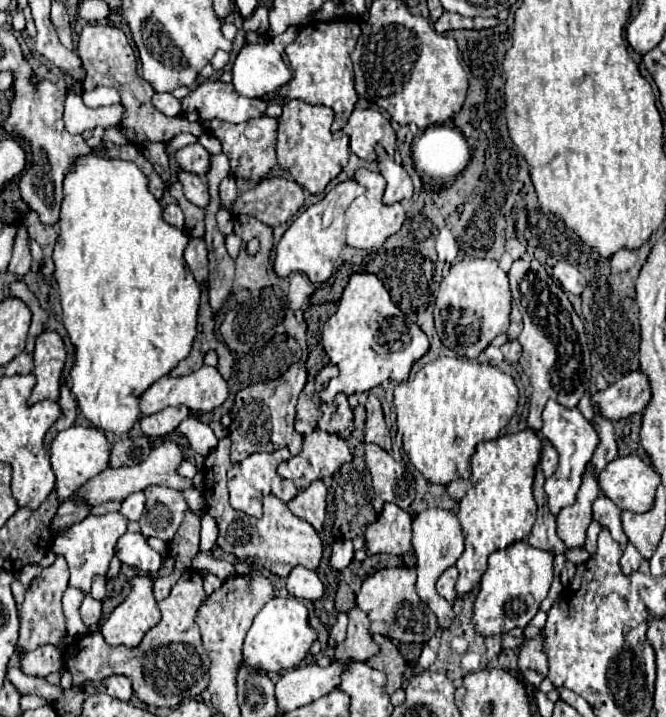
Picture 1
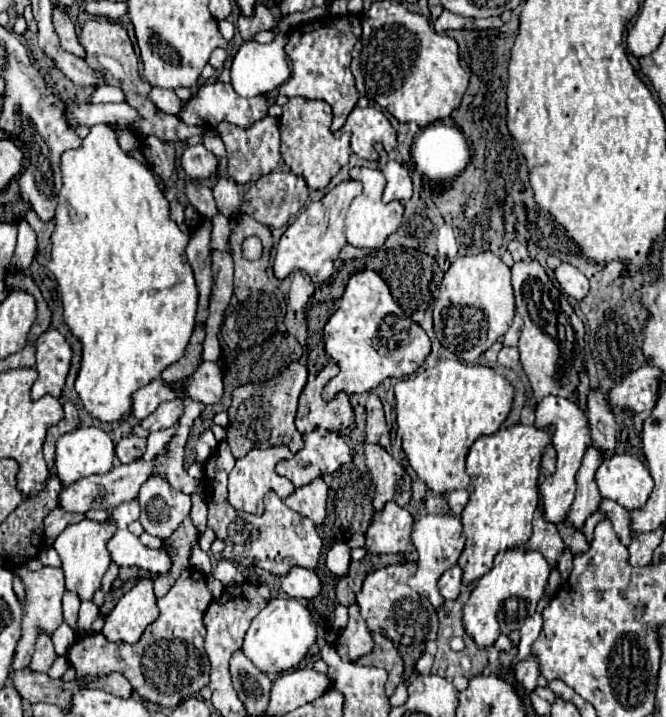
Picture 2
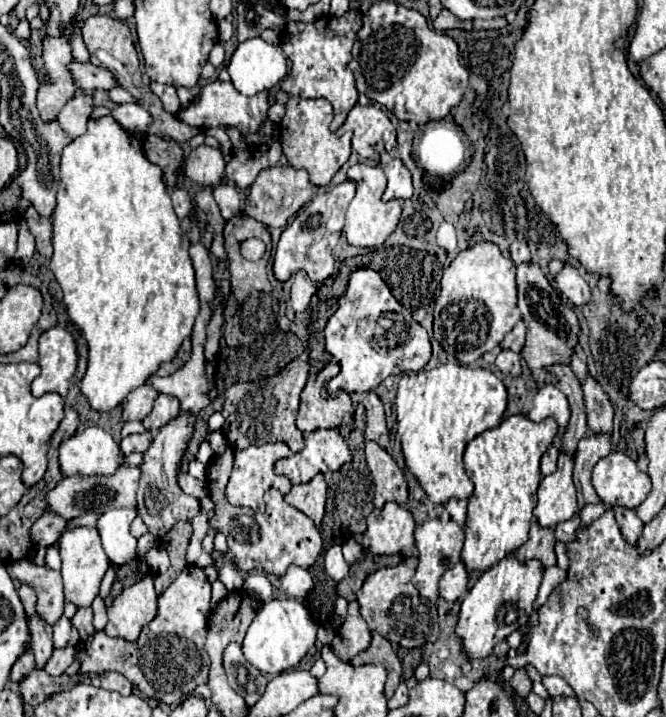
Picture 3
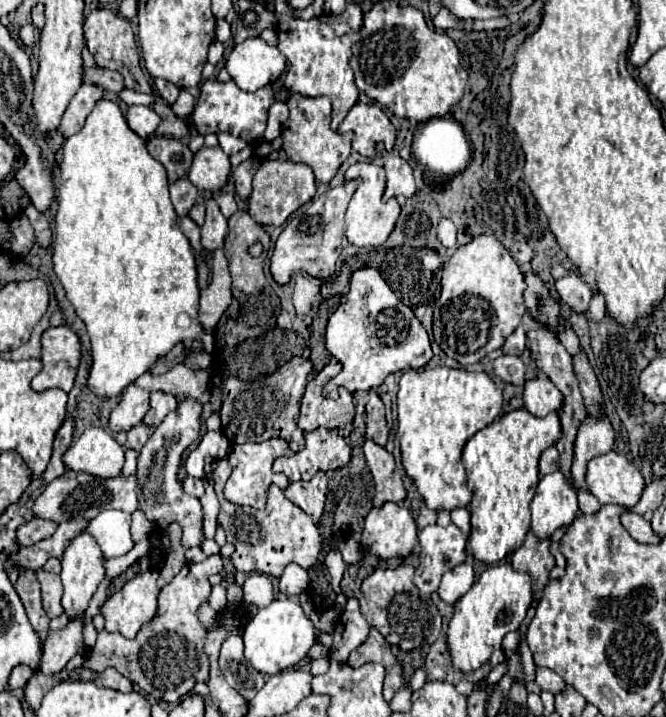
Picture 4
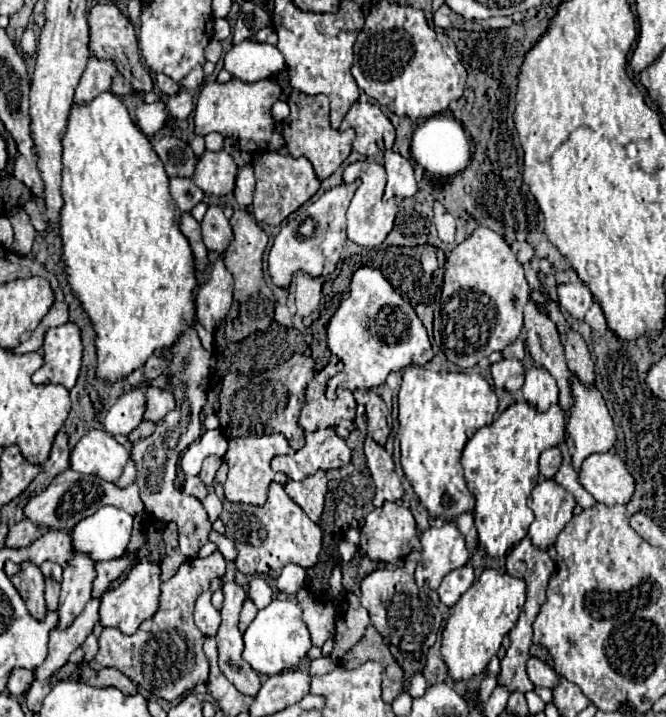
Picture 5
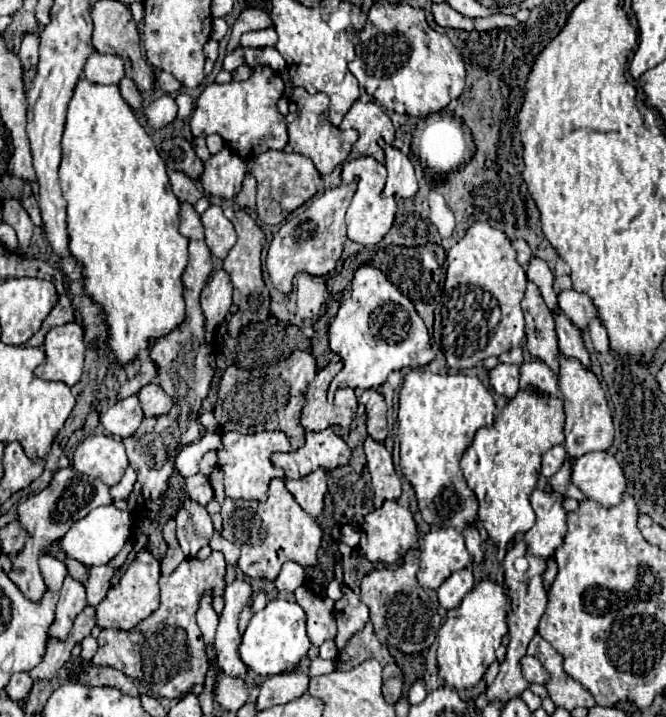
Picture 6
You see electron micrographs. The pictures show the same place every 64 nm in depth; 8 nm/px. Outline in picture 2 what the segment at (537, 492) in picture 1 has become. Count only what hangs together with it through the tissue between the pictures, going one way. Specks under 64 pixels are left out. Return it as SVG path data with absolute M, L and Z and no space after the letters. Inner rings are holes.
M542 502L538 506L538 510L534 512L532 526L534 526L532 538L524 544L524 548L526 550L538 550L540 554L546 556L550 566L554 566L558 562L558 558L562 556L562 552L566 550L566 544L560 538L556 524L544 520L544 506L542 506Z

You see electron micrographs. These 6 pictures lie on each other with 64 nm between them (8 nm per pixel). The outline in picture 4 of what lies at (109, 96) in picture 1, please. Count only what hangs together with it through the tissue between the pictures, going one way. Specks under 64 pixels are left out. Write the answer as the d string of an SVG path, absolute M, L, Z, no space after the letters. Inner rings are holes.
M124 88L120 94L120 100L122 102L126 102L128 106L130 105L144 105L148 106L148 104L152 104L154 102L159 102L159 103L165 103L164 100L162 100L161 96L158 94L145 94L145 93L138 93L134 92L134 90L128 90L128 88Z

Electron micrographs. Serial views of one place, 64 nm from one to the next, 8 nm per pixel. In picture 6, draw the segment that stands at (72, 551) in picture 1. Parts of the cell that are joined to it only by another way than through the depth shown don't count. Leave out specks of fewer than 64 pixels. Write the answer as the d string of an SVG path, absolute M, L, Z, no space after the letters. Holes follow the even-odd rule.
M66 576L64 586L58 596L56 618L50 626L50 636L64 640L70 634L72 624L74 624L76 616L84 610L84 606L86 606L86 586L80 580L76 580L74 576Z

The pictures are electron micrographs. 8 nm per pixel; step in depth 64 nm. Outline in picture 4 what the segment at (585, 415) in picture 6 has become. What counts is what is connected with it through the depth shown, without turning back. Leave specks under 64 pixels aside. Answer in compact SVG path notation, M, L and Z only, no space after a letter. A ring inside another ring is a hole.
M586 416L582 422L576 442L574 442L574 462L572 462L572 478L578 490L588 492L588 484L584 484L584 476L588 470L588 460L610 452L614 446L614 430L610 420L594 420Z

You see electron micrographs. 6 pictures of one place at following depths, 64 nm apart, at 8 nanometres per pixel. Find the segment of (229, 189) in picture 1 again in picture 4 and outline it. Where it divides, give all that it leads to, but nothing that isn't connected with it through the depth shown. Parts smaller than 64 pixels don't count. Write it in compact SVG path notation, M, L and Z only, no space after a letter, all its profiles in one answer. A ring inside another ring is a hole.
M218 190L218 192L214 194L214 200L216 200L216 204L220 206L220 210L222 210L222 214L224 214L226 218L230 218L230 216L238 210L236 194L232 194L232 192L228 192L228 190Z

